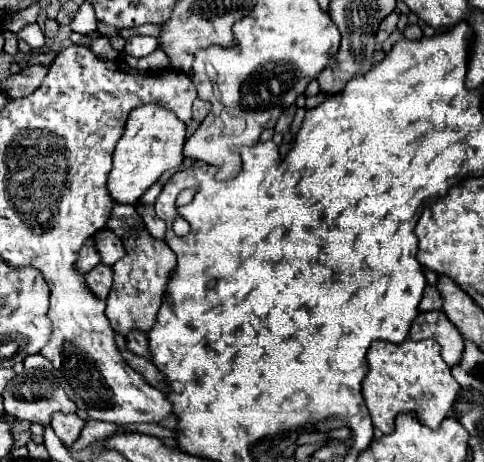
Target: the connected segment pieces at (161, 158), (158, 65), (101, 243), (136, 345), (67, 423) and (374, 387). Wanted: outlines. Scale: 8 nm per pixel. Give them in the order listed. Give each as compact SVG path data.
M140 106L136 108L130 118L128 126L124 128L124 134L116 146L114 152L114 164L112 172L108 174L108 192L116 204L138 204L140 196L168 170L178 168L184 162L184 138L186 138L186 124L180 122L170 110L164 110L162 106Z
M158 48L148 56L138 59L140 61L140 69L137 70L164 70L164 68L168 68L170 65L169 58L160 49Z
M100 230L100 232L94 234L94 238L96 238L96 250L100 254L102 264L112 266L120 258L124 258L122 240L116 234L112 234L110 230Z
M130 330L130 332L126 334L126 342L128 342L128 348L130 348L134 354L144 356L144 358L148 358L148 360L150 360L148 338L146 338L146 334L144 334L144 332L140 332L140 330Z
M58 412L58 414L52 416L52 430L64 442L64 446L70 446L80 436L80 430L84 428L84 424L86 422L78 414Z
M378 340L368 350L368 374L362 380L362 396L374 426L384 434L394 430L394 418L398 414L408 412L416 412L428 428L440 426L440 422L450 416L458 392L460 384L450 374L450 366L442 360L438 342L404 340L402 344L392 344Z

